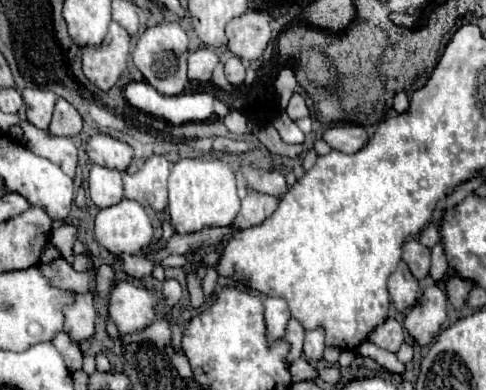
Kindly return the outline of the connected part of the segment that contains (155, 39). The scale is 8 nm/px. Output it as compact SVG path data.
M159 22L151 28L147 28L133 50L133 62L145 76L145 80L161 94L167 96L177 96L185 90L187 86L187 46L189 38L185 30L177 22Z

